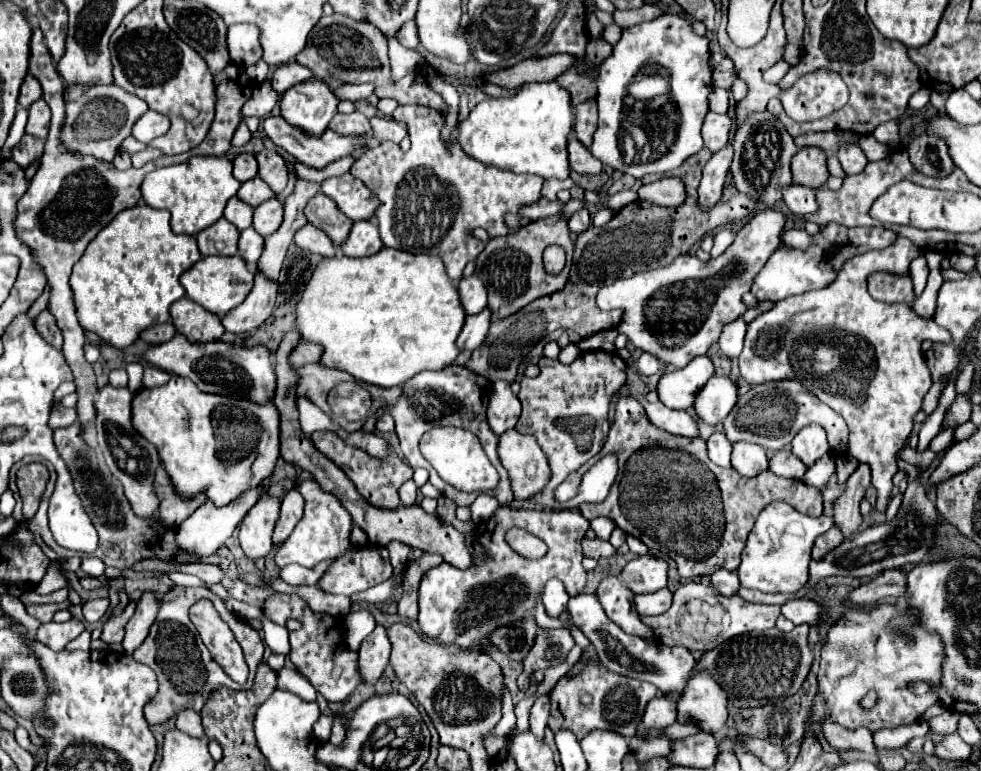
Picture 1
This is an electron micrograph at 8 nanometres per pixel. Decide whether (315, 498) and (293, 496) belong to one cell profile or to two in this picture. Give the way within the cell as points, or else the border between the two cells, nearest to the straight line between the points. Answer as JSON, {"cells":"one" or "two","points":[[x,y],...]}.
{"cells":"two","points":[[275,549],[284,544],[284,541],[292,535],[292,531],[300,522],[300,519],[304,517],[306,500],[295,487]]}

